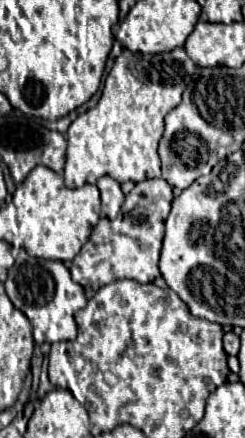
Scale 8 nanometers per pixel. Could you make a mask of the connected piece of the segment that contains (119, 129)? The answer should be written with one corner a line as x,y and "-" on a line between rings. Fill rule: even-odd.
175,48
165,54
155,56
141,56
133,54
129,50
123,50
123,54
115,60
115,66
111,68
101,100
95,108
87,110
85,114
77,116
67,132
67,164
65,164
65,186
69,188
81,188
85,184
95,184
101,176
111,176
113,180
121,182
141,182
149,178
161,178
159,168
159,156
157,156
157,144
163,136
163,118
167,112
177,108
181,104
181,94
195,72
193,60
185,54
183,48

